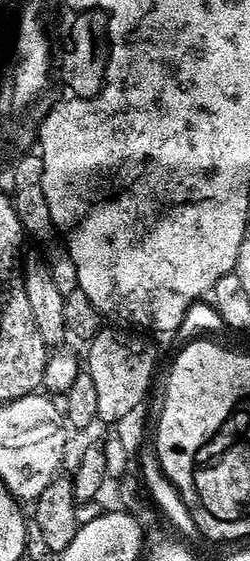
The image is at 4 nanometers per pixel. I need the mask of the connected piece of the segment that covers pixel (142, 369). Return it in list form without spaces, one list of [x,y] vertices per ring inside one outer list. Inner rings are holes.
[[[104,327],[87,342],[86,371],[90,379],[94,379],[98,394],[98,418],[101,422],[115,423],[138,404],[145,404],[144,396],[156,373],[156,349],[144,337],[147,336],[124,327]]]

